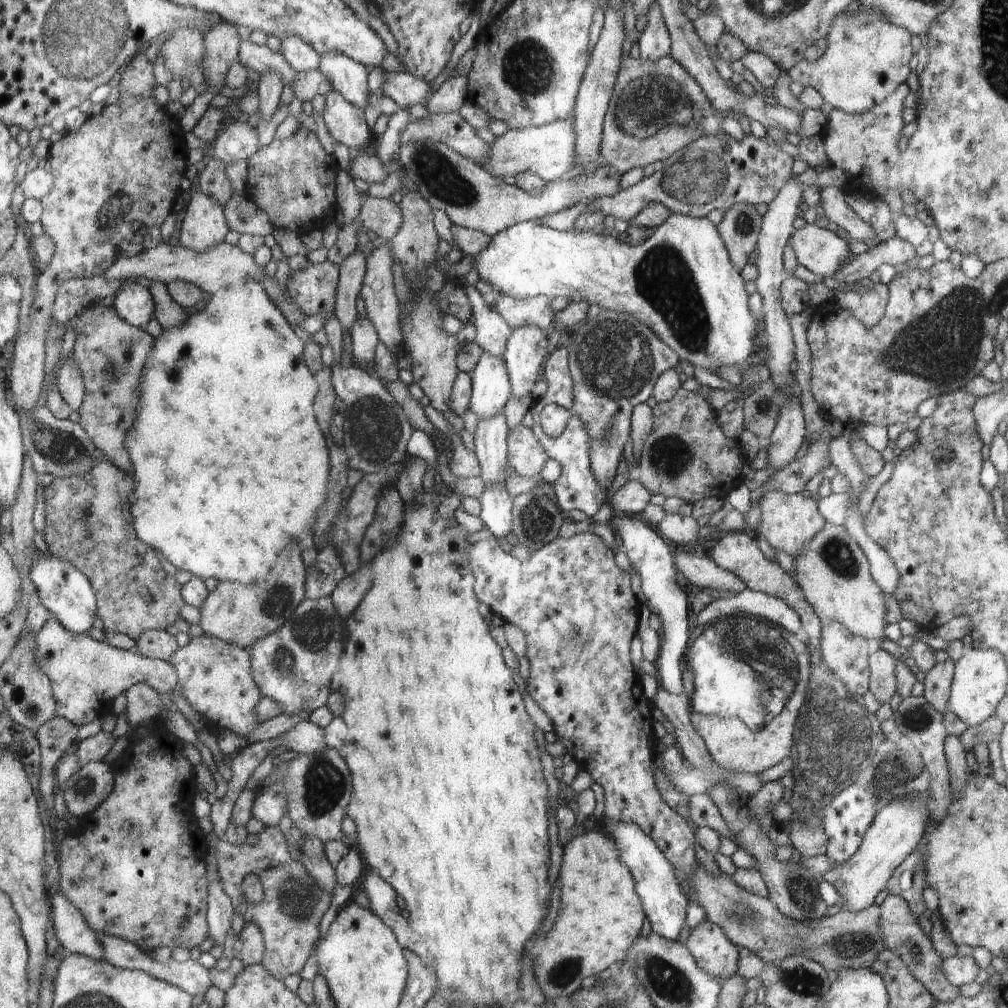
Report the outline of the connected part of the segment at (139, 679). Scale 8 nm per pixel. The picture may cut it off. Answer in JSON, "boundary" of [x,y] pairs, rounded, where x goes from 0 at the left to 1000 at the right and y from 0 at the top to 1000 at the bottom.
{"boundary":[[[52,608],[38,628],[37,638],[39,662],[50,672],[54,692],[58,695],[56,709],[77,720],[112,708],[113,694],[137,678],[151,680],[169,692],[172,687],[183,690],[177,664],[169,656],[144,652],[135,644],[113,643],[88,629],[71,627]]]}

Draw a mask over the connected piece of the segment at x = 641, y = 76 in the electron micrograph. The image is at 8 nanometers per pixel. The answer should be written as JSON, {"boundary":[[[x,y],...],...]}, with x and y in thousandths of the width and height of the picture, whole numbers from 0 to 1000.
{"boundary":[[[664,54],[644,61],[638,58],[617,58],[617,68],[609,85],[607,99],[604,101],[603,113],[598,125],[598,137],[595,145],[595,156],[602,164],[611,167],[618,174],[627,167],[639,167],[664,155],[677,151],[685,141],[694,135],[706,135],[708,132],[720,132],[718,114],[714,113],[701,97],[685,73],[677,67]]]}

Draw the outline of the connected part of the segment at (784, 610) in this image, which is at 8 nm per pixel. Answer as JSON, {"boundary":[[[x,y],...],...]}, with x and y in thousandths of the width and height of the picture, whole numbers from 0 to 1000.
{"boundary":[[[740,583],[731,590],[708,594],[704,601],[696,604],[692,610],[692,619],[702,619],[710,611],[727,608],[746,608],[749,612],[760,613],[768,620],[783,625],[786,629],[795,629],[793,609],[772,592],[745,586]]]}

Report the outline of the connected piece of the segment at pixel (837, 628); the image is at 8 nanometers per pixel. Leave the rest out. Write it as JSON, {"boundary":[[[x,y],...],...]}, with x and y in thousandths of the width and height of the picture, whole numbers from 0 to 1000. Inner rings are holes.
{"boundary":[[[823,616],[814,622],[813,643],[822,664],[839,680],[843,688],[853,689],[862,686],[862,649],[871,643],[867,634],[858,634],[843,627],[834,617]]]}

